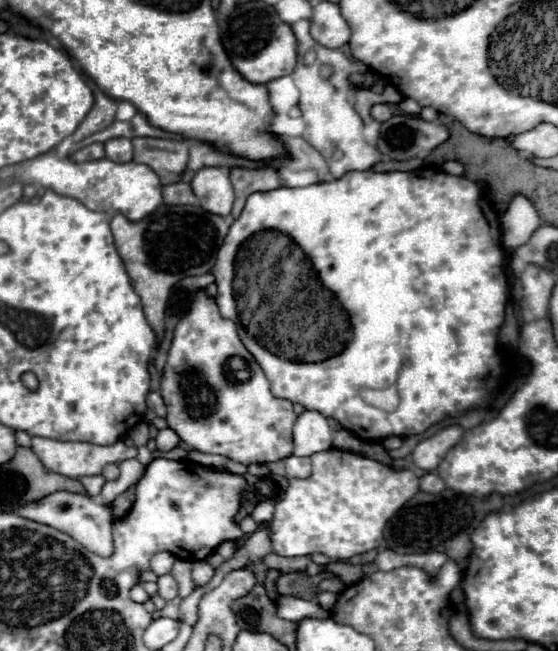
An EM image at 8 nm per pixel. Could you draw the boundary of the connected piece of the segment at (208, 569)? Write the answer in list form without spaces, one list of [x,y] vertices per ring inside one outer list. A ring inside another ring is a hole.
[[[194,562],[194,568],[192,568],[192,578],[194,578],[196,586],[206,584],[212,576],[214,576],[214,568],[212,568],[208,562]]]

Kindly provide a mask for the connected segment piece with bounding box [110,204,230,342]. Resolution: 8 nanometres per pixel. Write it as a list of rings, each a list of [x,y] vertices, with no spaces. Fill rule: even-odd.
[[[162,204],[152,216],[142,222],[130,222],[122,214],[114,214],[110,228],[114,246],[124,262],[134,290],[142,300],[146,320],[156,332],[156,342],[164,336],[164,310],[170,288],[184,276],[198,276],[210,272],[216,262],[216,252],[228,232],[230,220],[210,214],[200,206],[166,206]]]

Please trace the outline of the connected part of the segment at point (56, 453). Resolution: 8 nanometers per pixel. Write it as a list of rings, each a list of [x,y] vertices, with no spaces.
[[[32,438],[32,450],[34,454],[42,460],[42,464],[46,468],[50,468],[50,472],[58,472],[62,476],[70,476],[74,480],[80,480],[84,476],[96,476],[104,470],[106,464],[120,464],[128,458],[136,458],[136,448],[126,446],[122,440],[118,440],[112,446],[96,446],[96,444],[88,444],[88,442],[60,442],[60,440],[52,440],[52,438]]]

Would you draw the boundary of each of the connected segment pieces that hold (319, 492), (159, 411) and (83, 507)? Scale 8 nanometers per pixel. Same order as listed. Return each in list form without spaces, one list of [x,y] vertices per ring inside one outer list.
[[[336,448],[312,456],[310,478],[290,478],[288,482],[290,484],[286,488],[286,494],[280,502],[276,502],[276,510],[270,520],[272,550],[278,556],[310,556],[320,552],[330,558],[342,560],[370,552],[380,546],[386,522],[418,492],[418,476],[412,470],[392,470],[376,460]]]
[[[150,390],[148,392],[148,396],[146,396],[146,404],[148,404],[148,408],[156,414],[156,416],[166,416],[166,406],[164,406],[164,400],[162,400],[162,396],[158,394],[158,392],[154,392],[154,390]]]
[[[56,492],[50,496],[44,496],[42,500],[36,500],[34,504],[24,504],[22,508],[14,510],[18,516],[48,524],[52,528],[58,528],[60,532],[70,534],[76,542],[80,542],[84,548],[98,556],[110,556],[112,554],[112,512],[108,506],[100,504],[94,498],[82,496],[82,494],[70,494],[70,492]]]

